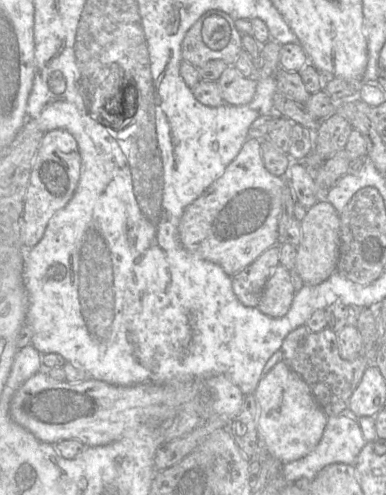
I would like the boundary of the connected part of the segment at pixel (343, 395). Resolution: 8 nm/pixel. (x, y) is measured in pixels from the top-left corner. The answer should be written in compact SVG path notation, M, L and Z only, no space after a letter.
M305 325L291 331L281 346L282 360L310 387L316 401L328 417L347 413L349 399L369 366L369 362L359 355L348 361L339 354L336 332L324 328L319 332L310 331Z

